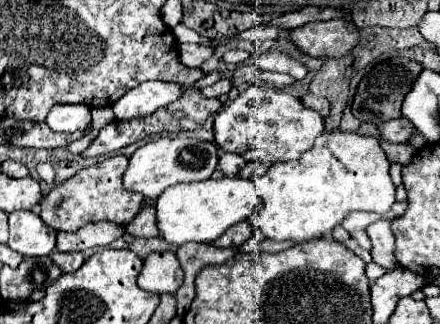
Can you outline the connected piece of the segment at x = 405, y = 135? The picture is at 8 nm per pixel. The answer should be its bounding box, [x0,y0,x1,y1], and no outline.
[377,119,413,143]

